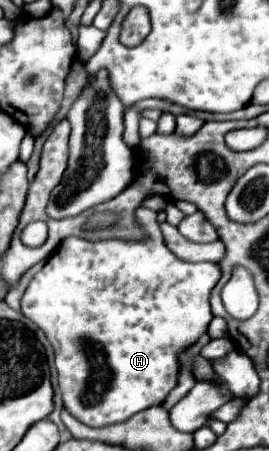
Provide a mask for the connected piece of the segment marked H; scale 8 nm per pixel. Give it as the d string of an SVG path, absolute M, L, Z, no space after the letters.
M139 206L135 210L135 218L137 218L137 224L141 226L141 230L145 232L145 238L141 238L141 240L121 240L121 238L85 240L85 238L77 238L77 236L65 238L59 244L59 248L51 254L51 258L43 266L43 270L35 274L35 278L31 280L31 284L25 290L25 296L21 300L21 312L31 322L35 322L45 332L47 340L53 344L55 366L57 366L57 372L59 372L59 388L61 388L61 398L63 398L65 408L79 422L83 422L87 426L93 426L93 428L119 424L119 422L129 420L133 414L137 414L145 408L159 406L165 400L165 396L169 394L169 390L177 384L177 368L179 368L177 366L177 354L179 354L179 350L193 344L201 334L205 334L207 328L209 328L209 322L213 320L211 306L209 306L209 294L221 278L219 264L215 264L215 262L195 262L195 264L193 262L183 262L173 252L169 252L169 248L165 248L165 244L163 244L161 232L159 232L157 212Z

